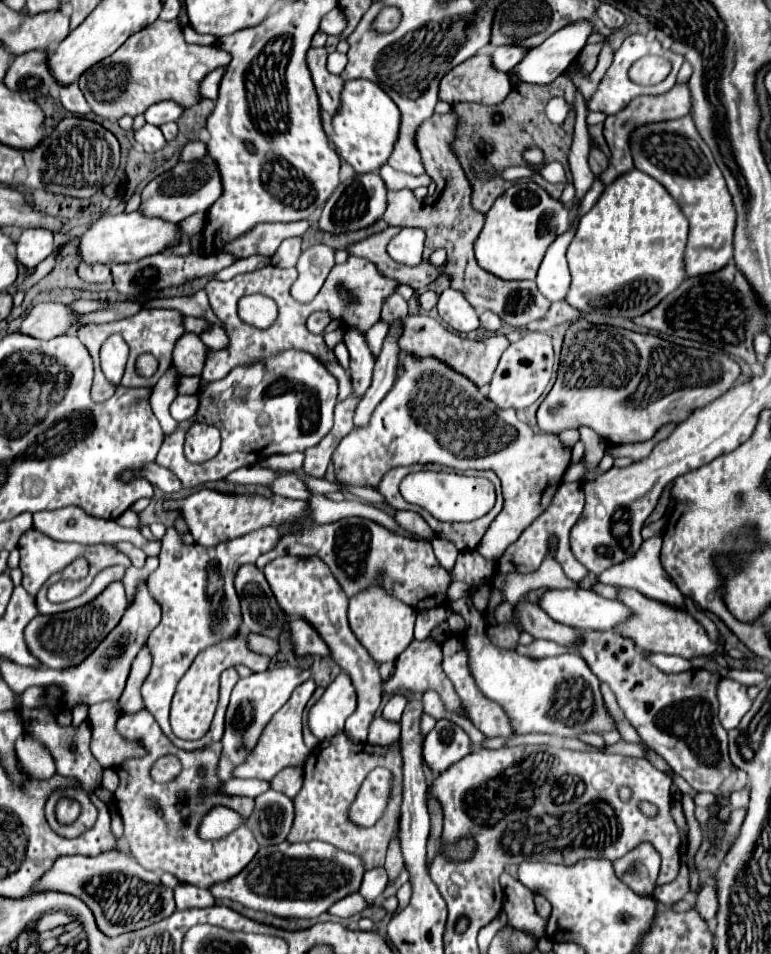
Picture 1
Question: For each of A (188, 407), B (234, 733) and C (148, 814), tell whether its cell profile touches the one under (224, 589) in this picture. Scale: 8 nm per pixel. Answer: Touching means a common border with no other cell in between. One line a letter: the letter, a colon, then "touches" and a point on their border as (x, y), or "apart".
A: apart
B: touches (226, 709)
C: touches (171, 740)

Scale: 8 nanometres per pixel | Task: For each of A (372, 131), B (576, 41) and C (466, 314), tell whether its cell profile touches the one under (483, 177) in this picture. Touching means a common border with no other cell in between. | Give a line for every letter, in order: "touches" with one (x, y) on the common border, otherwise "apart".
A: apart
B: touches (539, 83)
C: apart

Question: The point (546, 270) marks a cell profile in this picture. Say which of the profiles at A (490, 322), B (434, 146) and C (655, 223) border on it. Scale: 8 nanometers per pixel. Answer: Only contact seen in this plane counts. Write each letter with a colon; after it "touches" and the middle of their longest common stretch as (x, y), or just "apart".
A: apart
B: touches (541, 291)
C: touches (567, 264)

